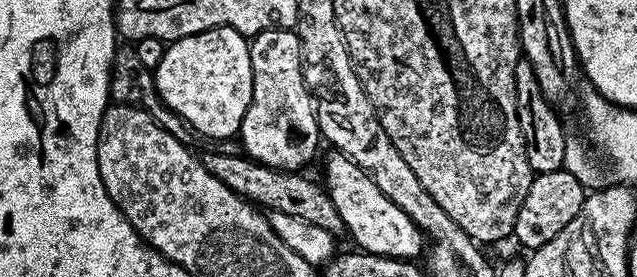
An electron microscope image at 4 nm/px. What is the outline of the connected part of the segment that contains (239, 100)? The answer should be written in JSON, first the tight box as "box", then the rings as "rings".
{"box":[153,25,253,143],"rings":[[[222,25],[216,29],[201,31],[197,35],[183,37],[180,41],[170,42],[170,44],[168,44],[164,49],[167,50],[160,55],[159,62],[154,62],[153,65],[155,86],[159,92],[159,98],[161,98],[164,103],[167,104],[168,107],[171,108],[179,118],[181,118],[181,120],[183,120],[184,123],[191,126],[192,130],[194,130],[198,136],[200,133],[203,137],[212,137],[212,142],[215,143],[234,138],[241,127],[241,119],[245,119],[245,111],[249,107],[251,96],[253,95],[253,67],[251,66],[251,46],[248,38],[244,37],[243,34],[238,33],[235,29],[230,29],[227,25]]]}

